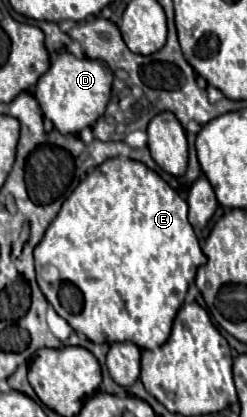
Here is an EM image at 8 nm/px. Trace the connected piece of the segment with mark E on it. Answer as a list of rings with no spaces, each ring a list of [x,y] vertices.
[[[129,158],[105,160],[89,172],[35,248],[37,284],[77,334],[85,334],[95,344],[133,342],[141,350],[167,342],[175,314],[201,264],[205,264],[205,254],[187,220],[187,202],[157,172]]]

